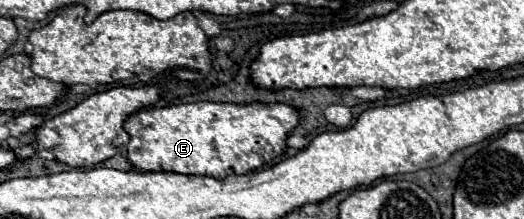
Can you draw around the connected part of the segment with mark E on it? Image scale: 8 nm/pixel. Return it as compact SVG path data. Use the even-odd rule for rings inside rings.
M187 103L187 105L169 105L153 107L131 115L125 121L125 131L129 133L127 159L135 171L141 173L181 173L181 175L205 175L215 179L225 179L227 175L245 175L253 169L259 169L273 159L285 153L285 139L291 129L299 123L299 115L289 105L233 105L233 103Z

